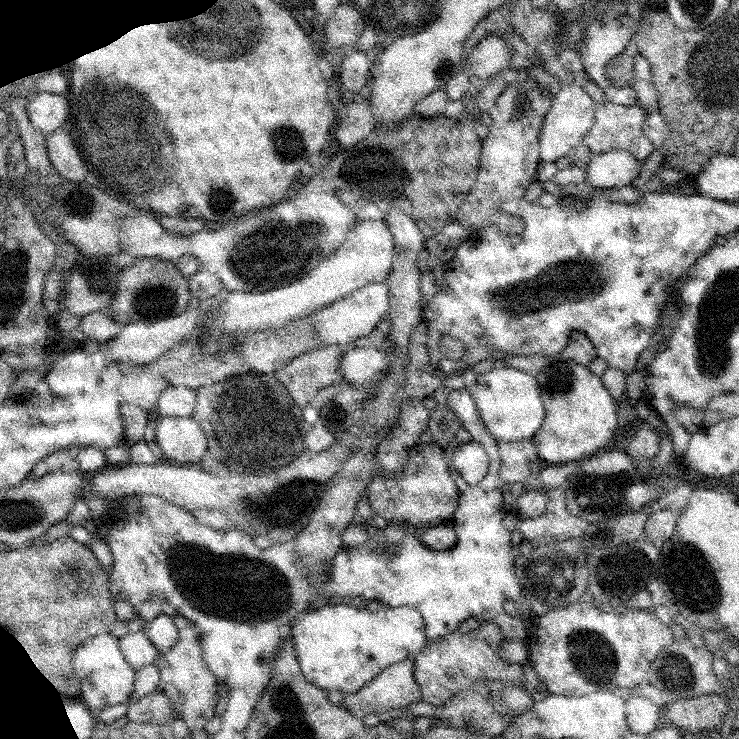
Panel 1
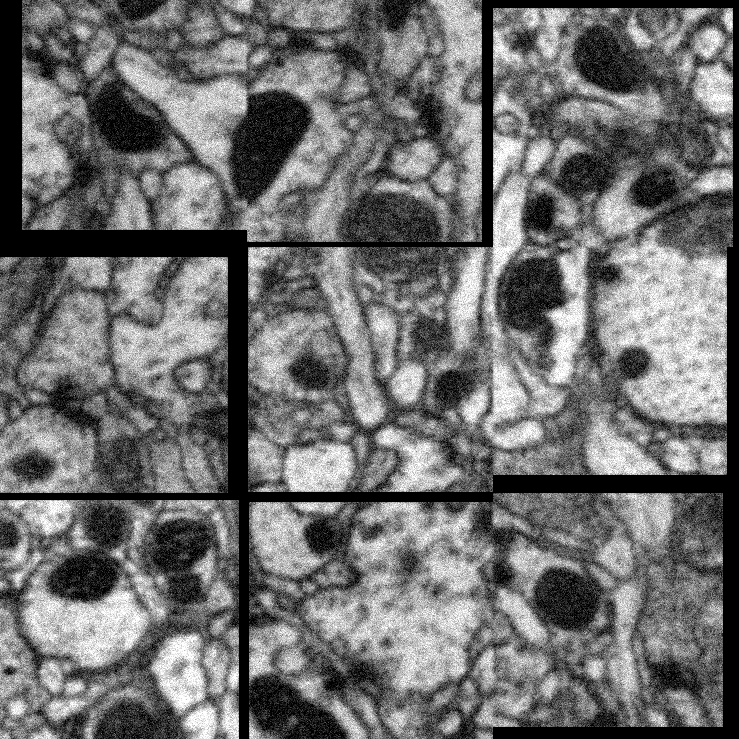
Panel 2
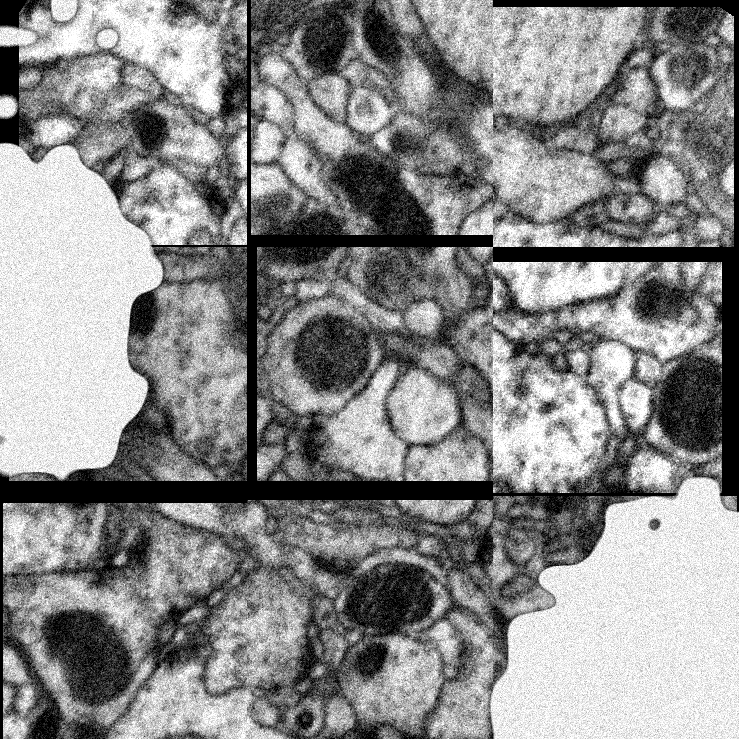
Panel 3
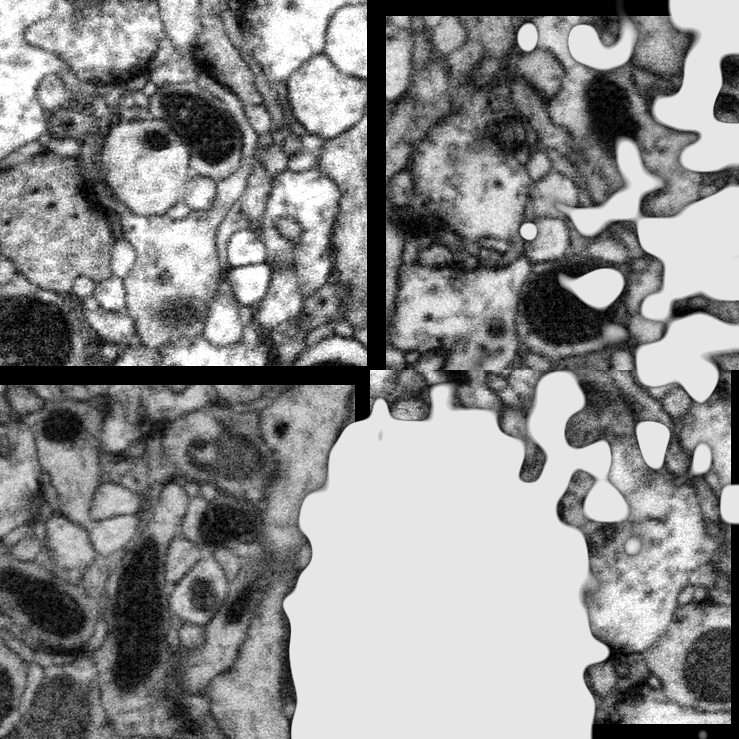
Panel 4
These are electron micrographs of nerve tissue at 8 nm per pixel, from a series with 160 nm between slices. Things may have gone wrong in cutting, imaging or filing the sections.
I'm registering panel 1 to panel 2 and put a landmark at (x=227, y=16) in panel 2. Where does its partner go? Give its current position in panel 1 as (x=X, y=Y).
(x=145, y=688)

